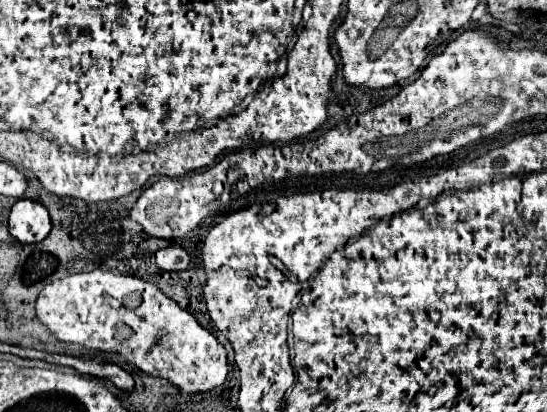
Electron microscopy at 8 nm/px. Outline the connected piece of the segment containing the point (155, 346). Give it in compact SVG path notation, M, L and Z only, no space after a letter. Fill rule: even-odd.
M95 269L49 283L37 299L37 317L59 341L115 351L147 375L161 375L185 393L205 393L225 383L229 361L217 337L165 297L155 283ZM139 351L139 353L137 353Z

